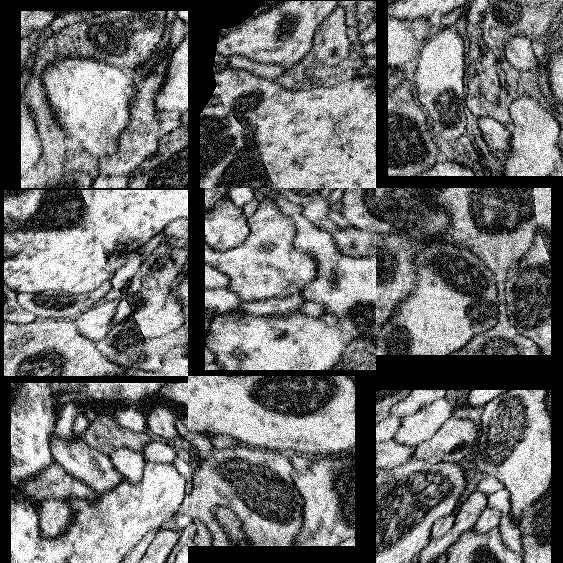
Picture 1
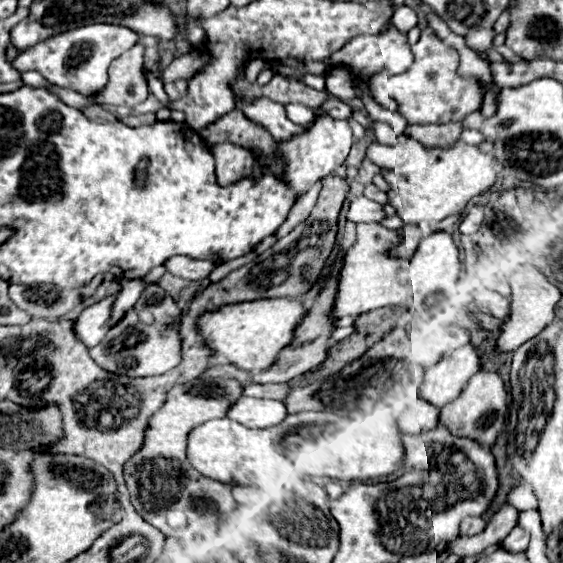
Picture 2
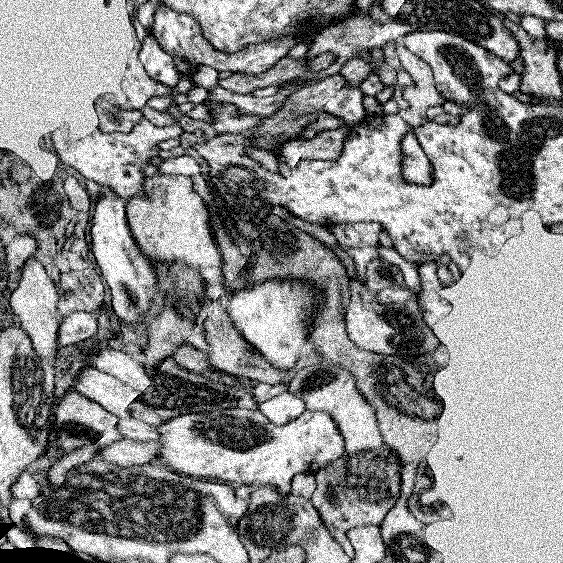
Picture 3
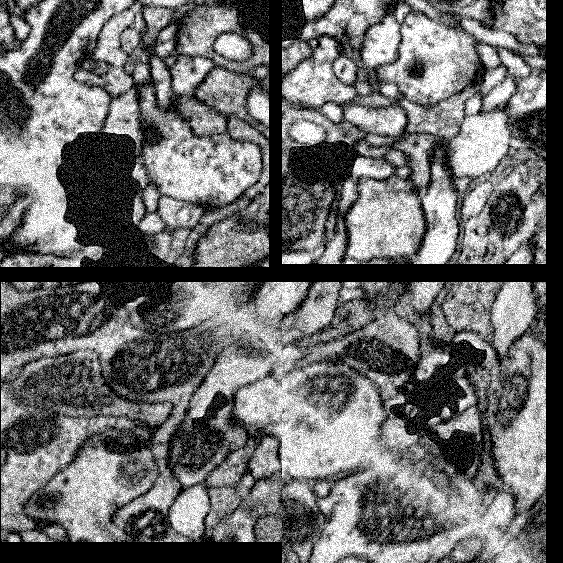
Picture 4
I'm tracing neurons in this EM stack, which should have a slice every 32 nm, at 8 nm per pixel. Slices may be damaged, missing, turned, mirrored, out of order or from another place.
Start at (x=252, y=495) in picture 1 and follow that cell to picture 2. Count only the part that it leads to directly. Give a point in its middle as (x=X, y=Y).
(x=286, y=519)

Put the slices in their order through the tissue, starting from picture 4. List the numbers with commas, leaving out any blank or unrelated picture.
4, 3, 2, 1

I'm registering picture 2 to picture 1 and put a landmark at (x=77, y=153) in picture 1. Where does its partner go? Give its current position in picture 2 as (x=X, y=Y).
(x=219, y=364)

